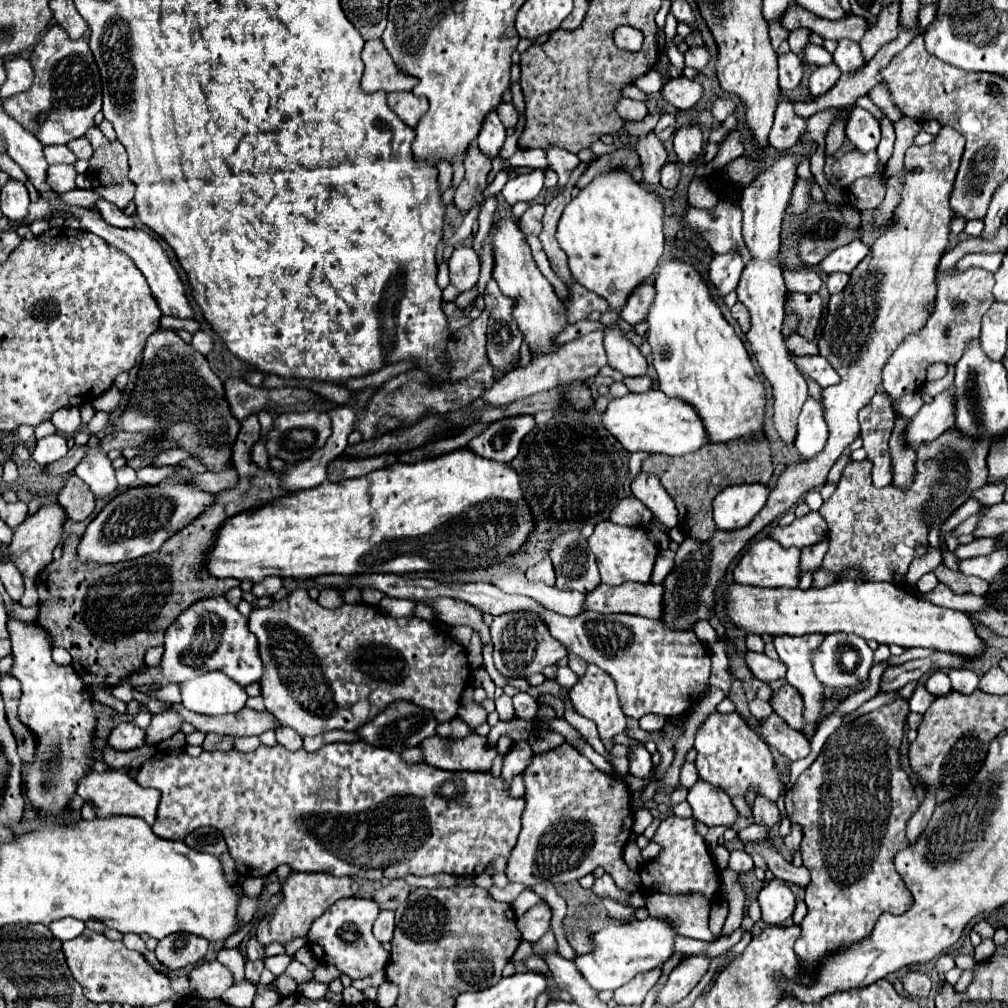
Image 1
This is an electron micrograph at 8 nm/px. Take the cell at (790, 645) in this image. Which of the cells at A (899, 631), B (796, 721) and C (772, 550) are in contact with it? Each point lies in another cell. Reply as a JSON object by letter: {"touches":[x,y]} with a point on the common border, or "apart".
{"A":{"touches":[799,635]},"B":{"touches":[803,702]},"C":"apart"}

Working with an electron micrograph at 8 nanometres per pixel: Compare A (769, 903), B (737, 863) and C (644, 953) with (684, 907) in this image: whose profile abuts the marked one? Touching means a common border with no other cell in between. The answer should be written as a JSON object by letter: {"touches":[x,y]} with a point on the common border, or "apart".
{"A":"apart","B":"apart","C":{"touches":[668,921]}}

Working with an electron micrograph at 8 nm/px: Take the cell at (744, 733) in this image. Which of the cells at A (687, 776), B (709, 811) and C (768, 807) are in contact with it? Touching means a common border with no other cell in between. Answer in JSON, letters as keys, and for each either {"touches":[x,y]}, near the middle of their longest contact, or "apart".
{"A":{"touches":[697,769]},"B":{"touches":[717,786]},"C":{"touches":[767,797]}}

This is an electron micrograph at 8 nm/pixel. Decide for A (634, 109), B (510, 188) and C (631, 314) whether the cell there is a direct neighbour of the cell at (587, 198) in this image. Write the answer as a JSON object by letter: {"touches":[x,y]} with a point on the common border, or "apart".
{"A":"apart","B":"apart","C":{"touches":[631,293]}}

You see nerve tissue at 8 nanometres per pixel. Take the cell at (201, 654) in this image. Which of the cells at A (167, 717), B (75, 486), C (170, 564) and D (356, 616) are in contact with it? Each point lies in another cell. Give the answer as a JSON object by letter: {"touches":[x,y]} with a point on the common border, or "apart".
{"A":"apart","B":"apart","C":{"touches":[185,611]},"D":{"touches":[257,648]}}

